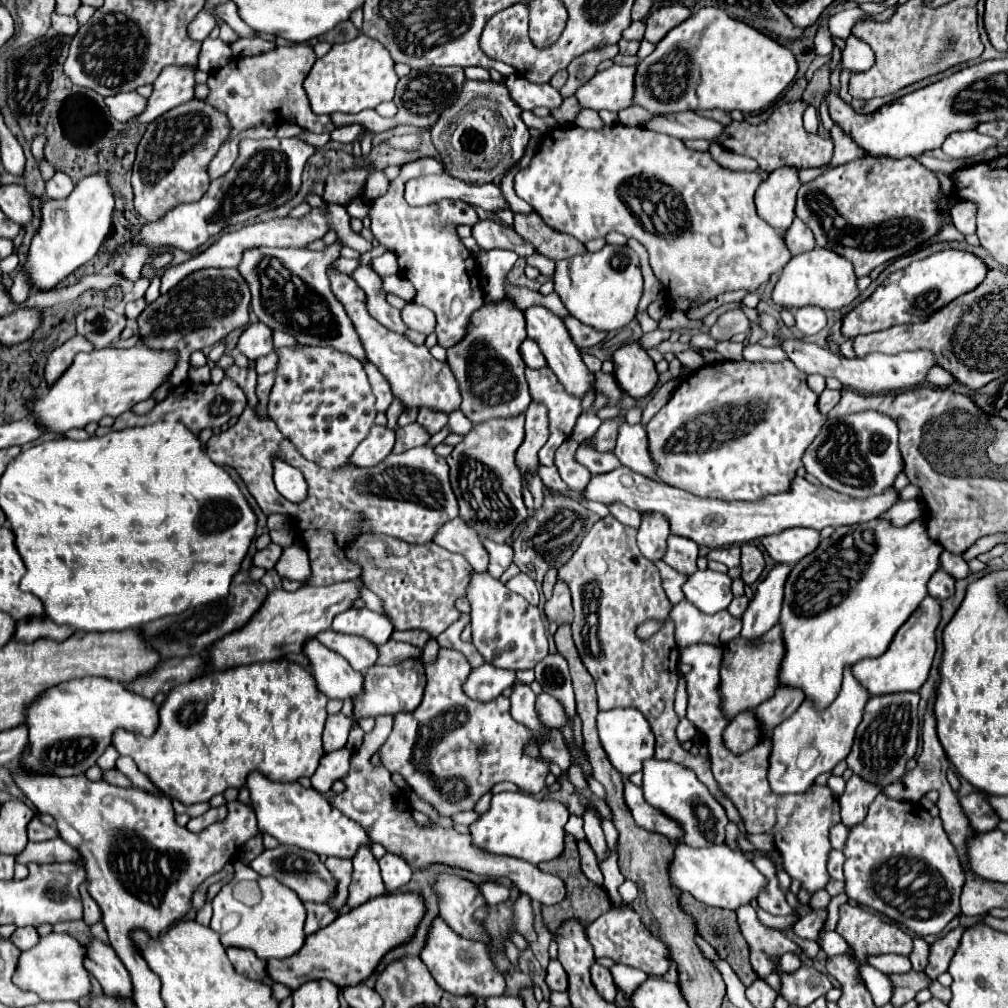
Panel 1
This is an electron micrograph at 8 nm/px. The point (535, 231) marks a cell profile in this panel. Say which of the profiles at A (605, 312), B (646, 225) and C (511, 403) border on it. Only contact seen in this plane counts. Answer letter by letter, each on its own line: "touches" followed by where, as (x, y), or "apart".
A: touches (571, 256)
B: touches (556, 229)
C: apart

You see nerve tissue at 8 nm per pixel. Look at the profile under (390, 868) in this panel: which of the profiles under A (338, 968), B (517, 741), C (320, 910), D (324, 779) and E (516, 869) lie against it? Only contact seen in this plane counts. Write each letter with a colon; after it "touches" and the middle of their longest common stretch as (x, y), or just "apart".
A: touches (392, 891)
B: apart
C: apart
D: apart
E: touches (403, 859)

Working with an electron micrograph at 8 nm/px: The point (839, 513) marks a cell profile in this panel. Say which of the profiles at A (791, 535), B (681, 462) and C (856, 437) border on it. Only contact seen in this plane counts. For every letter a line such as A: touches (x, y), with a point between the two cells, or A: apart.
A: touches (791, 527)
B: touches (724, 499)
C: touches (852, 495)

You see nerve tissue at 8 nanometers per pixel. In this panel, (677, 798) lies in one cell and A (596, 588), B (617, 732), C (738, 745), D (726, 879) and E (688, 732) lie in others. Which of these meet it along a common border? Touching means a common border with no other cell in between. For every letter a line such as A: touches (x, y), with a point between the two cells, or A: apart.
A: touches (699, 781)
B: touches (646, 760)
C: apart
D: touches (701, 846)
E: apart

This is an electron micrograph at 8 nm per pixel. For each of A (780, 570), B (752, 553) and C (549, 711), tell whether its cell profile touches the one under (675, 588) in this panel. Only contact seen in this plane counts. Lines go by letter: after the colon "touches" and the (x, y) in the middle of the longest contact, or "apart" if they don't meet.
A: apart
B: apart
C: apart

